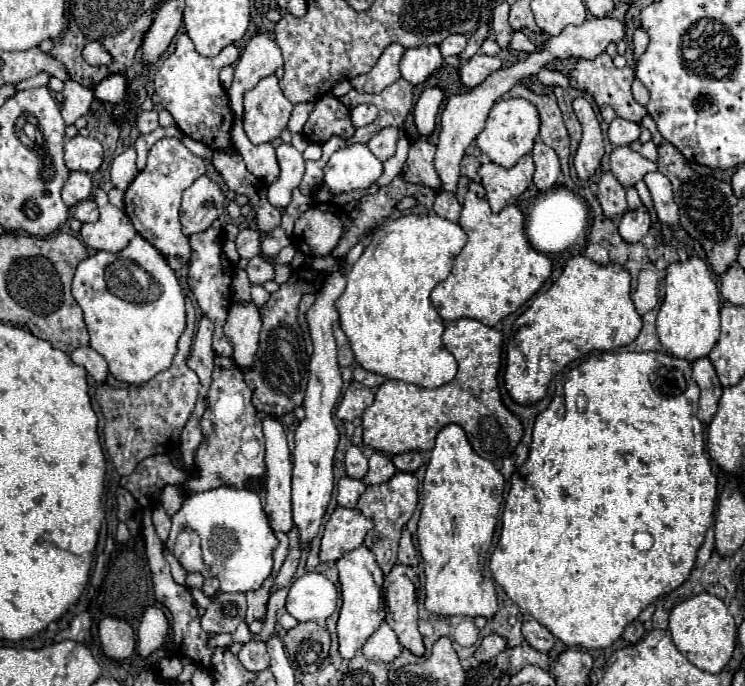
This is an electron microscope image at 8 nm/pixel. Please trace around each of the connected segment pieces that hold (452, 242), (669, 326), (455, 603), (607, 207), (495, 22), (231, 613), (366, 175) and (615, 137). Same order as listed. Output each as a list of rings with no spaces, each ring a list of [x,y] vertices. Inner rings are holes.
[[[434,211],[424,215],[404,215],[400,219],[388,221],[378,231],[372,233],[362,257],[354,263],[352,271],[346,275],[348,285],[342,297],[336,301],[340,313],[340,325],[350,339],[356,361],[386,379],[398,379],[404,383],[414,383],[420,387],[440,387],[454,379],[456,359],[444,347],[442,333],[444,321],[430,301],[430,291],[450,275],[454,257],[466,245],[466,233],[458,223],[438,217]]]
[[[690,255],[686,261],[676,261],[666,269],[666,295],[664,295],[662,307],[658,311],[656,331],[658,331],[662,347],[670,355],[686,359],[686,361],[694,361],[694,359],[708,355],[710,349],[714,347],[714,343],[718,341],[718,335],[720,335],[720,295],[718,295],[718,287],[712,279],[712,273],[710,273],[706,261],[700,259],[698,255]]]
[[[446,425],[436,435],[436,445],[426,465],[426,479],[422,483],[422,513],[418,521],[418,549],[424,561],[426,573],[426,609],[436,615],[468,615],[468,617],[486,617],[490,619],[496,605],[496,587],[490,578],[484,578],[485,562],[496,529],[505,479],[494,467],[492,461],[482,459],[466,439],[466,433],[460,425]]]
[[[602,171],[600,173],[600,181],[598,181],[598,201],[602,205],[602,211],[606,217],[614,219],[620,217],[628,211],[626,205],[626,191],[620,185],[620,181],[616,181],[616,177],[610,171]]]
[[[502,1],[500,5],[496,5],[492,12],[492,29],[496,33],[496,43],[500,45],[500,49],[508,47],[508,41],[514,33],[514,29],[508,23],[508,3]]]
[[[218,591],[210,607],[202,615],[202,629],[210,635],[234,633],[246,617],[244,593],[222,593]]]
[[[362,143],[338,149],[324,167],[324,185],[332,193],[348,193],[372,185],[384,163]]]
[[[616,117],[608,127],[608,139],[612,145],[630,145],[640,137],[640,125],[626,121],[622,117]]]

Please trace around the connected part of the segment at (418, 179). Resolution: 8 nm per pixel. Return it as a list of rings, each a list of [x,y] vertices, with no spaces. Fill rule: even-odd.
[[[414,142],[408,151],[408,161],[402,169],[402,177],[408,183],[426,185],[430,189],[440,189],[442,181],[434,167],[436,145],[429,142]]]

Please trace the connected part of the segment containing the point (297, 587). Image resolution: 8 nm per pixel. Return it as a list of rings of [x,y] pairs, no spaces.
[[[304,573],[294,579],[288,591],[286,611],[298,621],[324,623],[334,613],[336,601],[338,591],[328,577],[322,573]]]

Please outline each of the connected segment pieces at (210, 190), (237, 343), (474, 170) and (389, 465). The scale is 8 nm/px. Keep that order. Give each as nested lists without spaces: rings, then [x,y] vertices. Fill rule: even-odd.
[[[198,177],[182,195],[180,221],[184,235],[206,231],[224,211],[224,191],[210,177]]]
[[[234,301],[228,319],[224,323],[224,333],[234,347],[234,361],[240,367],[252,367],[254,353],[258,349],[260,335],[260,311],[252,301]]]
[[[466,155],[464,159],[462,159],[462,175],[468,175],[472,181],[480,181],[480,177],[478,177],[478,169],[480,169],[480,161],[478,161],[478,157],[474,157],[474,155]]]
[[[374,451],[372,457],[370,457],[370,467],[368,467],[368,473],[364,475],[364,483],[366,485],[376,485],[376,483],[384,483],[388,481],[392,475],[396,473],[396,467],[394,463],[390,461],[390,457],[382,451]]]

